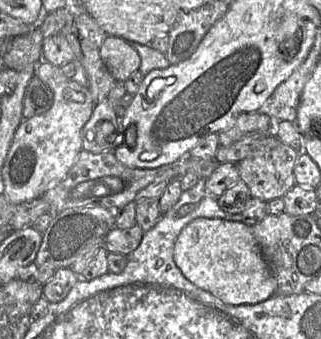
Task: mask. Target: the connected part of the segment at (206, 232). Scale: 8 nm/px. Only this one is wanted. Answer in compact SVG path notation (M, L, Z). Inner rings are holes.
M197 218L187 224L179 234L174 246L174 261L190 282L226 304L263 302L277 293L277 283L252 227L242 222Z

